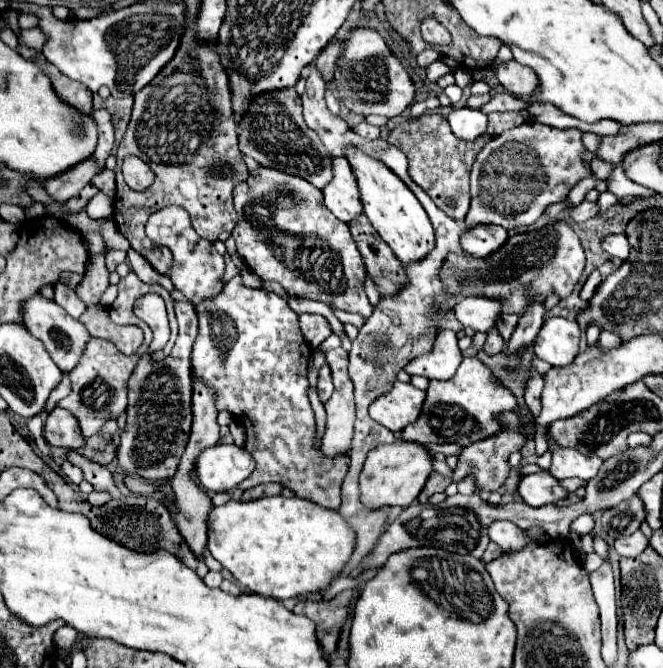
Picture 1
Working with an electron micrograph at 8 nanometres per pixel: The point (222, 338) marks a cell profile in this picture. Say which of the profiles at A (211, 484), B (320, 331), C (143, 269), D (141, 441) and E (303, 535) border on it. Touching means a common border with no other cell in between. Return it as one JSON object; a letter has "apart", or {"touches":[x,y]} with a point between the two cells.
{"A":{"touches":[253,469]},"B":{"touches":[301,331]},"C":"apart","D":{"touches":[193,343]},"E":{"touches":[315,503]}}

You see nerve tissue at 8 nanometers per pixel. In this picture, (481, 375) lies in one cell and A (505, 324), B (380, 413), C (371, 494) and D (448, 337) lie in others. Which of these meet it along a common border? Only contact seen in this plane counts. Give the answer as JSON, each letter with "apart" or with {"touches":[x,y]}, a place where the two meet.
{"A":"apart","B":{"touches":[419,415]},"C":{"touches":[412,442]},"D":{"touches":[453,375]}}

